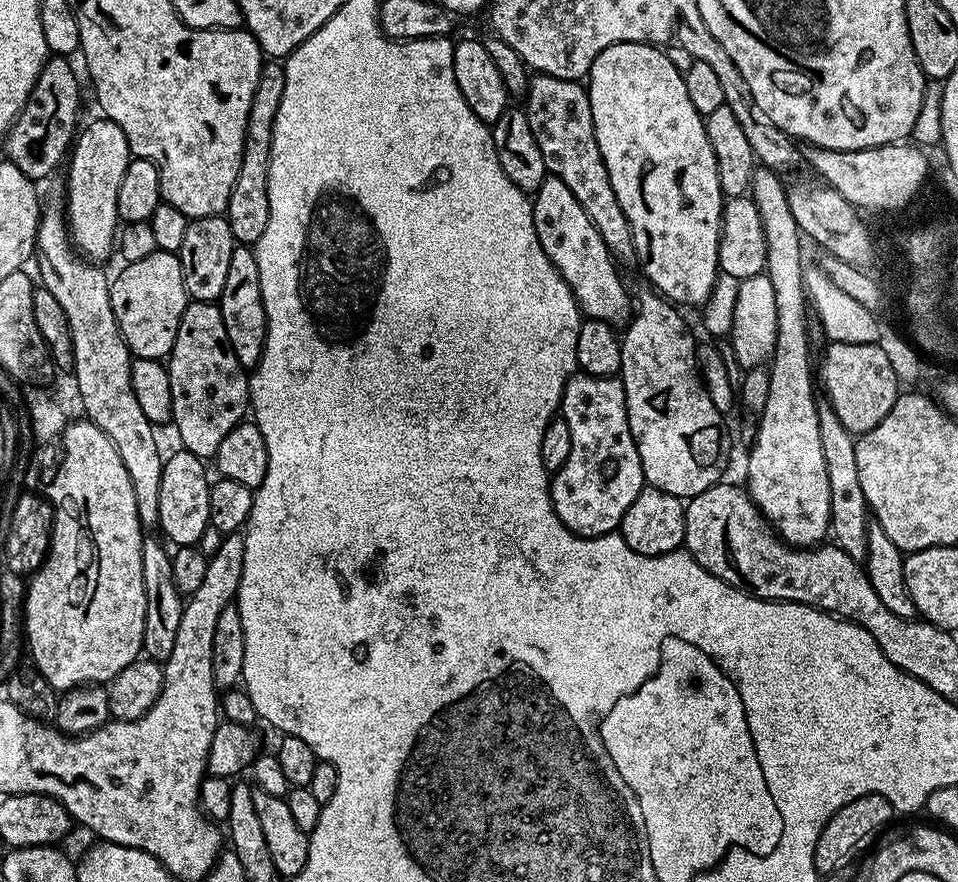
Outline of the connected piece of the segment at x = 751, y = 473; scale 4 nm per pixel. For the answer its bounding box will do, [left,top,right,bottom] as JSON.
[746,166,831,546]

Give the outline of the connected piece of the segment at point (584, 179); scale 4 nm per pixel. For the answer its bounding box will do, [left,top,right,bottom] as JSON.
[524,73,635,264]

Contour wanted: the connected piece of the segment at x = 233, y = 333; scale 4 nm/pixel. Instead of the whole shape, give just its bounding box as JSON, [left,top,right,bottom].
[219,246,266,370]

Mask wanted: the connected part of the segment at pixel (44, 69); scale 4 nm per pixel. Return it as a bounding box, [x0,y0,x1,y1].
[2,55,80,182]

